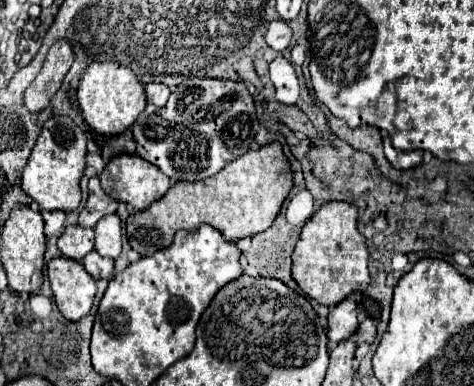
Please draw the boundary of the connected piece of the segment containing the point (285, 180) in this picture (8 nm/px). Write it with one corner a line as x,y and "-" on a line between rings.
272,142
258,150
248,150
242,158
236,158
222,172
218,172
212,178
206,178
204,182
176,182
176,184
172,184
170,190
160,200
156,200
148,210
128,216
128,228
126,228
128,242
130,242
132,250
136,250
140,256
150,256
158,250
168,248
178,230
196,230
202,224
208,224
208,226
214,226
216,230
220,230
220,234
228,242
238,242
246,236
254,236
254,234
270,228
290,190
292,190
290,164
282,152
282,146
278,142

